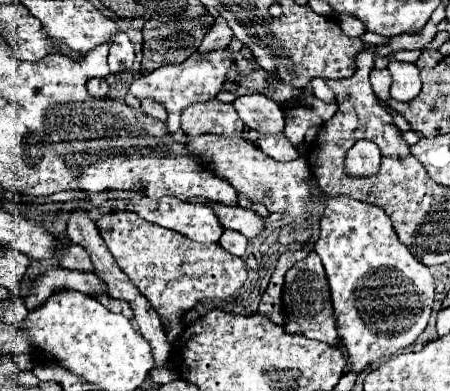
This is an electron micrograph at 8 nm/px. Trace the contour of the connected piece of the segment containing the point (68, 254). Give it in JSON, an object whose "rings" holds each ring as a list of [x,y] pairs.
{"rings":[[[66,244],[60,260],[62,268],[72,268],[72,270],[94,270],[88,252],[80,244]]]}

